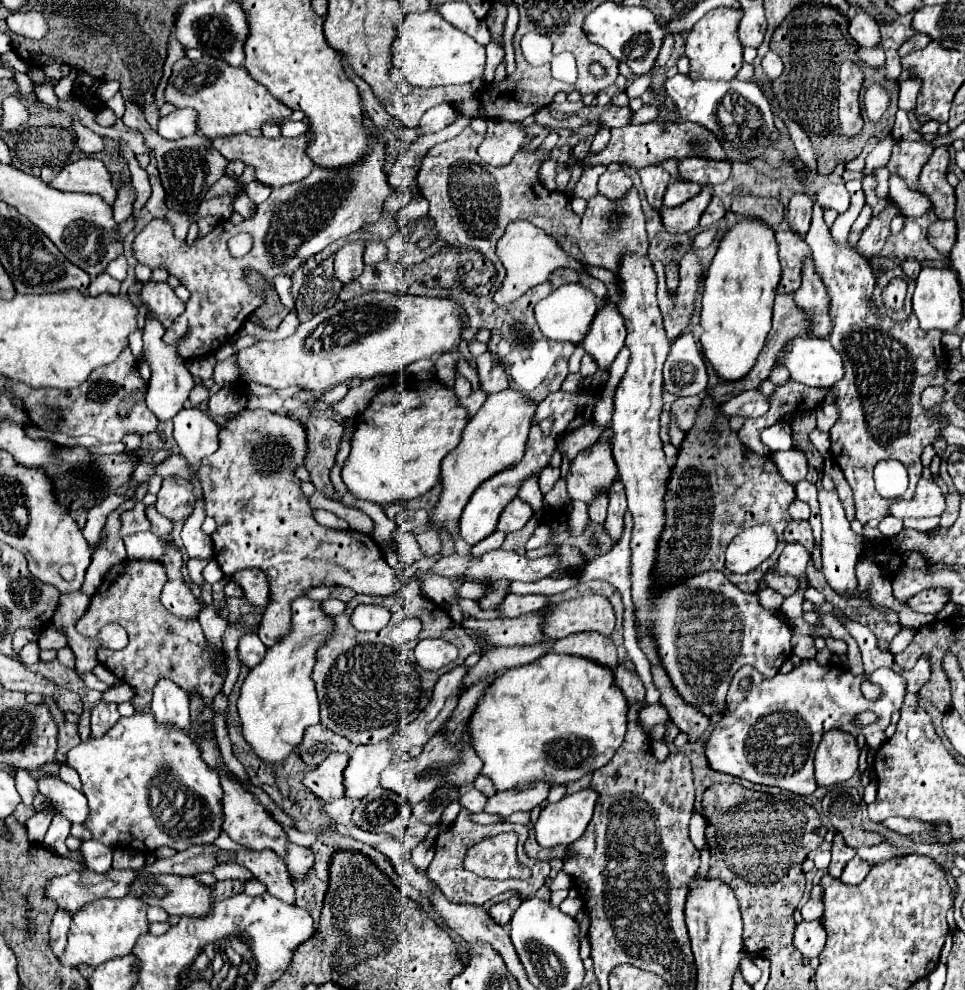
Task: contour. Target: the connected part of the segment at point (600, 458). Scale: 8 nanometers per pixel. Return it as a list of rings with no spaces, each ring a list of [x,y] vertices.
[[[598,440],[572,460],[566,482],[570,498],[588,504],[600,490],[610,488],[616,478],[618,468],[612,458],[610,442]]]

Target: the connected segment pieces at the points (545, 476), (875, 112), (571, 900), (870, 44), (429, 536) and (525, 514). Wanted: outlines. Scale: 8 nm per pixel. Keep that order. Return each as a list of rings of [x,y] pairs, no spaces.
[[[546,466],[540,472],[540,490],[542,490],[542,494],[546,494],[548,490],[552,490],[552,486],[558,482],[558,478],[560,478],[560,468]]]
[[[872,84],[864,92],[864,106],[866,106],[866,116],[870,120],[880,120],[880,116],[888,108],[888,92],[882,86]]]
[[[576,886],[570,888],[570,894],[568,898],[560,904],[560,910],[566,912],[566,914],[575,917],[578,914],[578,910],[582,908],[582,898],[580,898],[580,890]]]
[[[856,12],[856,18],[850,20],[848,32],[852,34],[852,40],[858,42],[860,48],[876,48],[880,44],[880,32],[878,24],[872,24],[864,12]]]
[[[436,530],[418,532],[416,534],[416,542],[418,542],[418,546],[420,546],[420,550],[422,550],[422,554],[426,558],[440,552],[440,538],[438,538],[438,532]]]
[[[514,498],[500,514],[496,530],[506,532],[506,534],[518,532],[530,518],[532,518],[532,508],[528,508],[528,504],[524,504],[520,498]]]

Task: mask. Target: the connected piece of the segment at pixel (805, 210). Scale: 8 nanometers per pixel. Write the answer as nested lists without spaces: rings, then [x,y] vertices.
[[[794,194],[788,204],[786,220],[794,234],[806,236],[810,228],[810,214],[812,214],[812,198],[808,194]]]

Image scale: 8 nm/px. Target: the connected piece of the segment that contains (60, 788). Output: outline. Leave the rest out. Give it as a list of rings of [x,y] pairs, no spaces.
[[[36,770],[30,772],[34,776],[34,780],[38,782],[38,788],[40,792],[50,798],[52,806],[62,814],[66,816],[70,822],[78,822],[78,824],[84,824],[90,814],[90,808],[88,808],[88,802],[86,802],[86,796],[78,790],[74,790],[72,786],[68,786],[66,782],[62,782],[60,778],[38,778]]]

